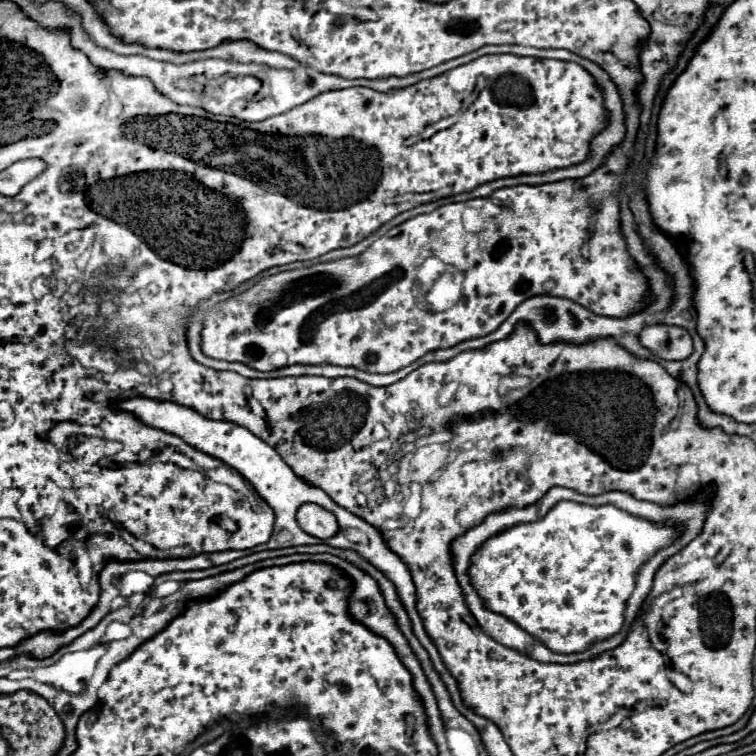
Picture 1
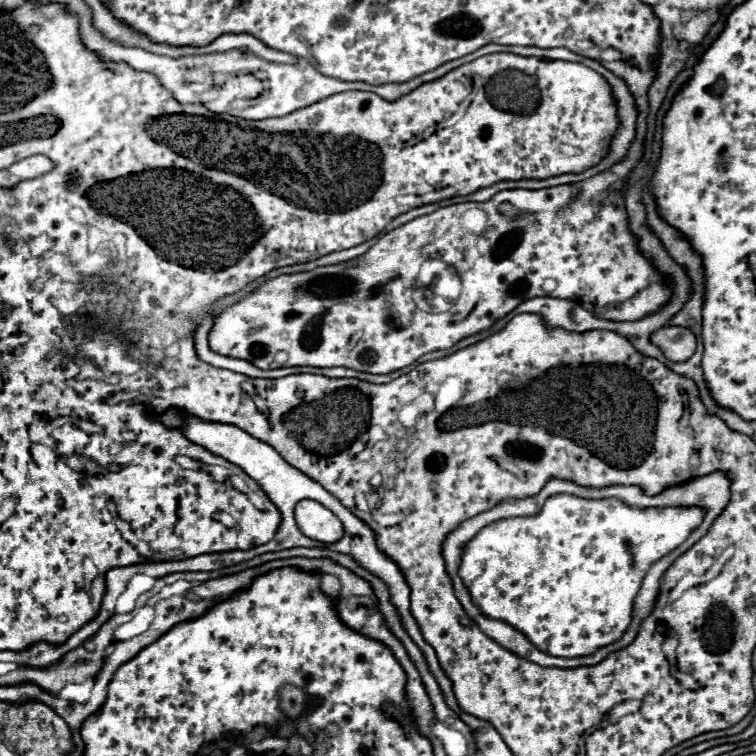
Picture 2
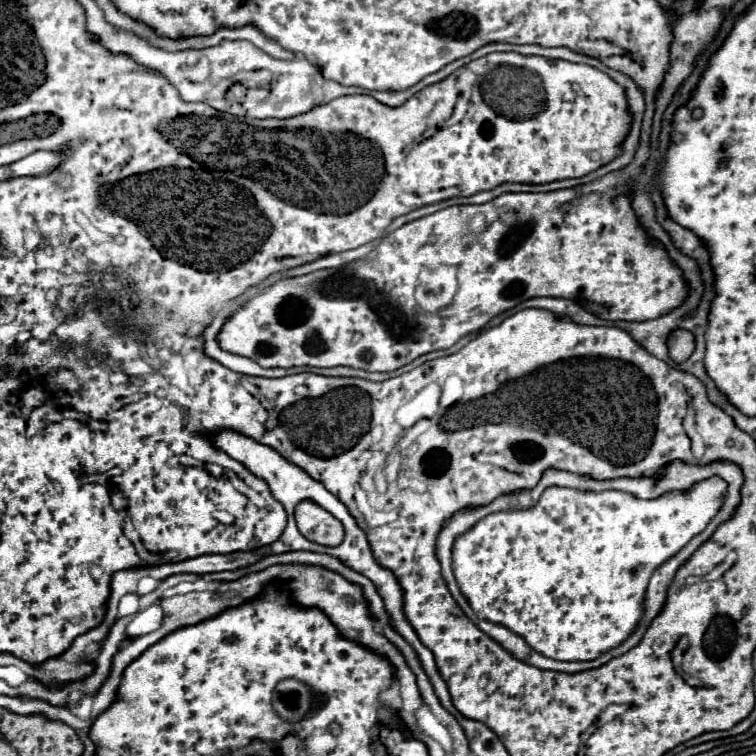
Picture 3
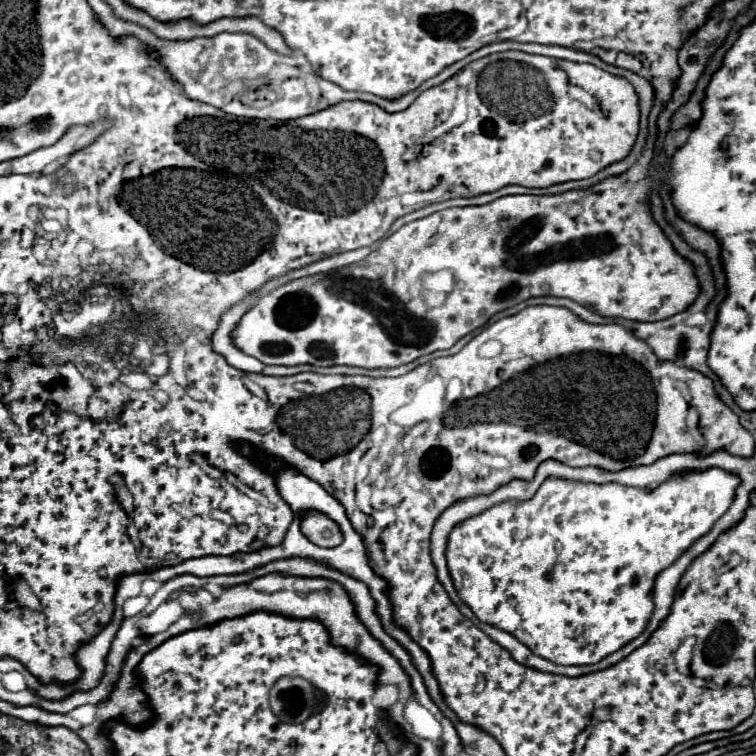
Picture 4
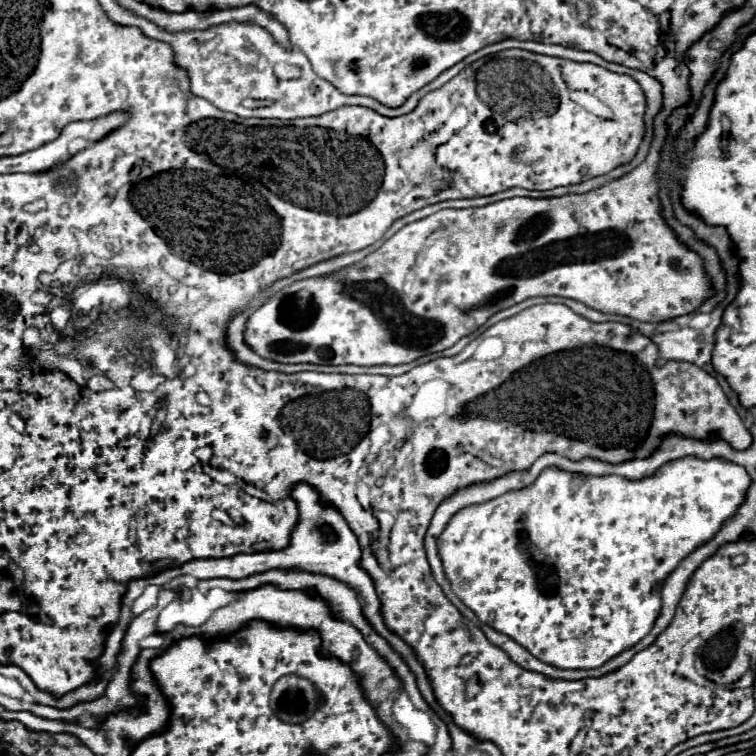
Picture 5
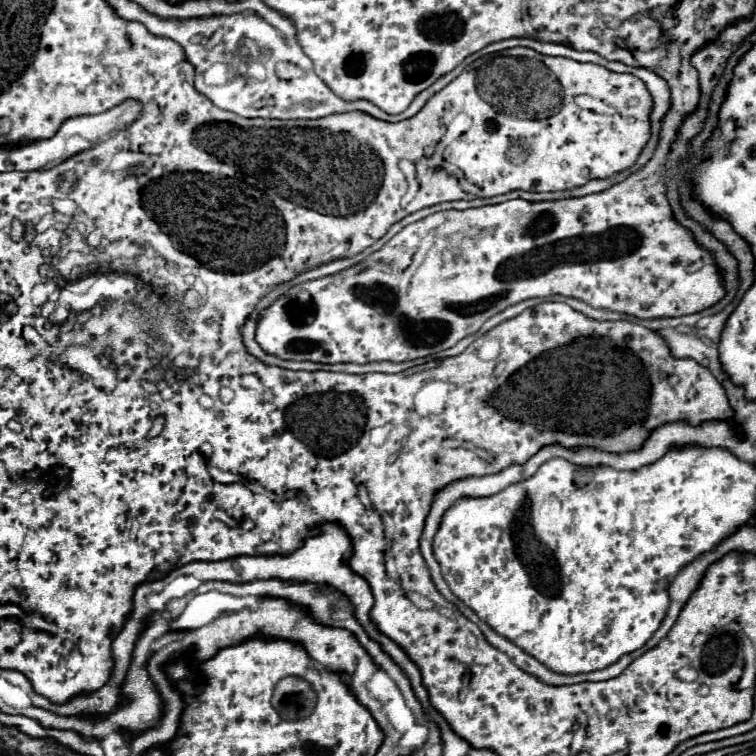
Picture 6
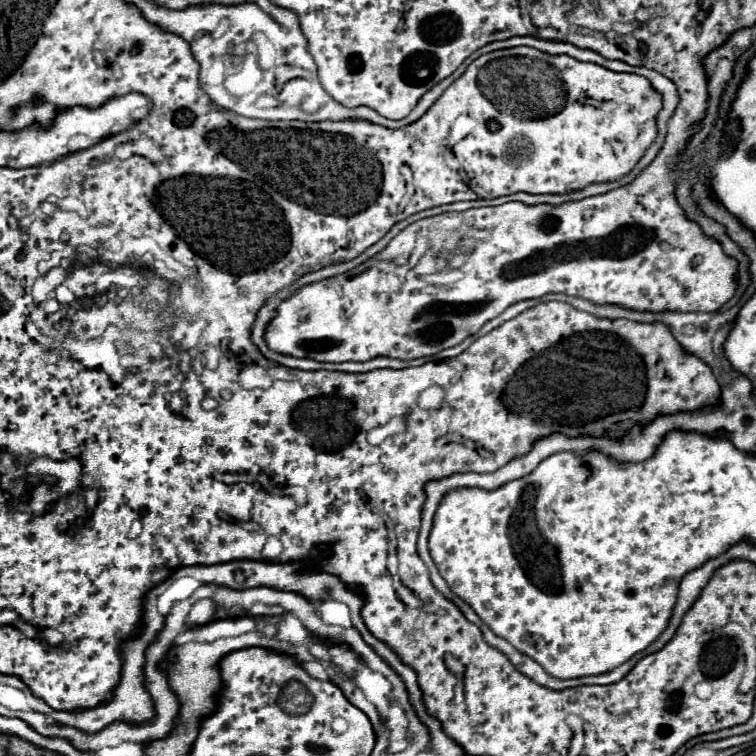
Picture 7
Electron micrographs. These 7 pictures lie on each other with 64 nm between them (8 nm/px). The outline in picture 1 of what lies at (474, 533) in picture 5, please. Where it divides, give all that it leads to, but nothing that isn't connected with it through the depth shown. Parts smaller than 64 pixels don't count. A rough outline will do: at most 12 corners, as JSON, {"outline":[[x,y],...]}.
{"outline":[[558,502],[484,542],[490,610],[554,652],[622,628],[638,568],[676,542]]}

